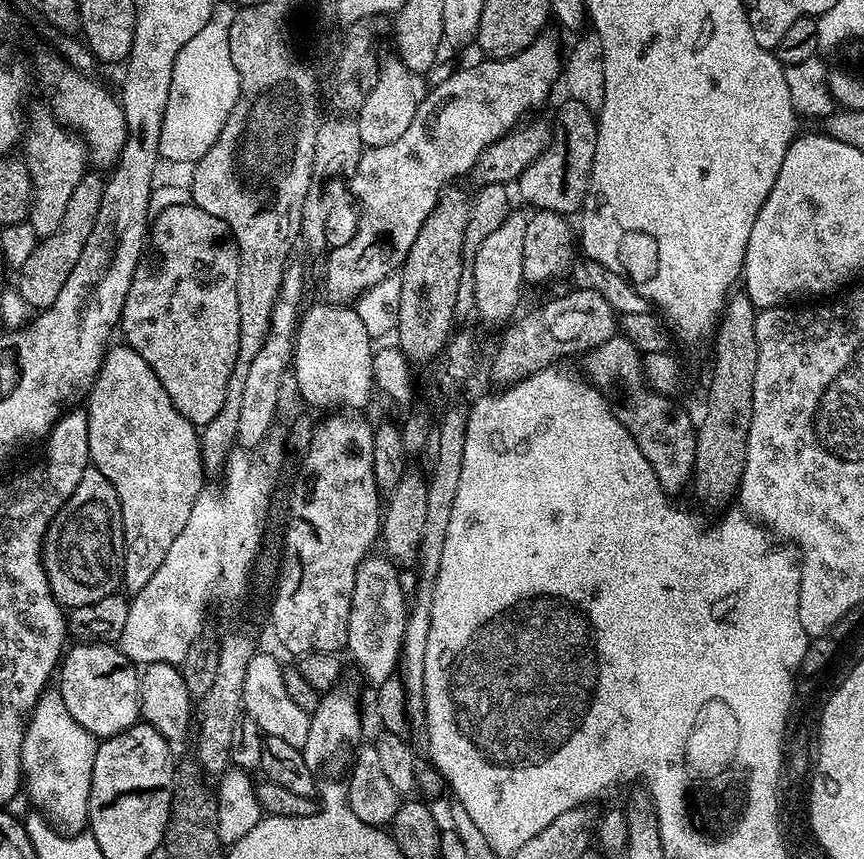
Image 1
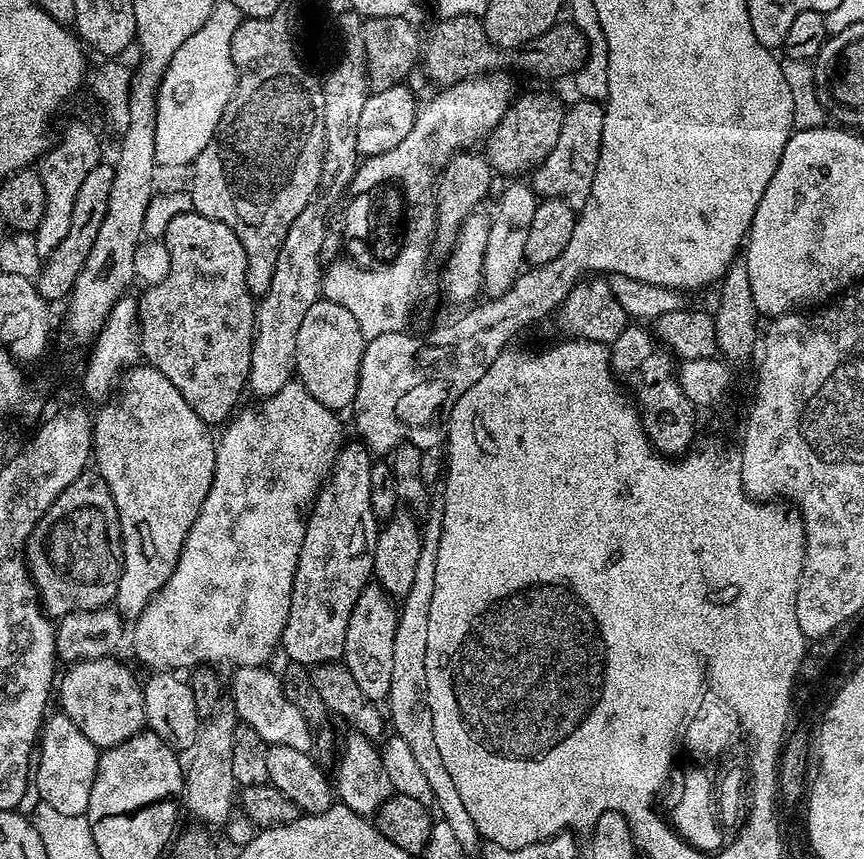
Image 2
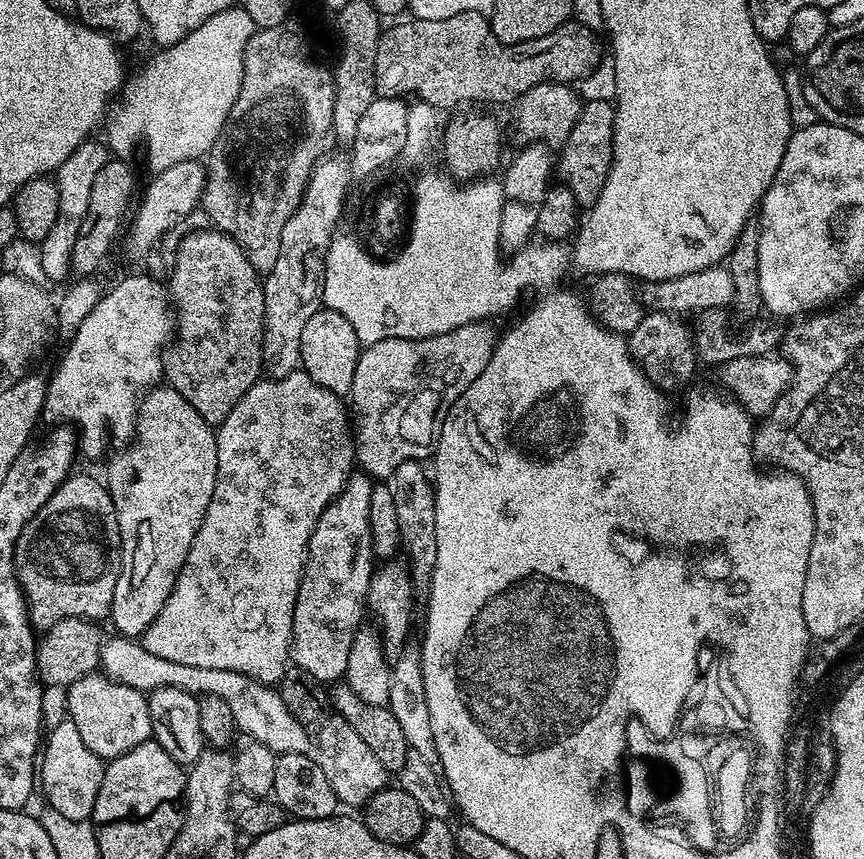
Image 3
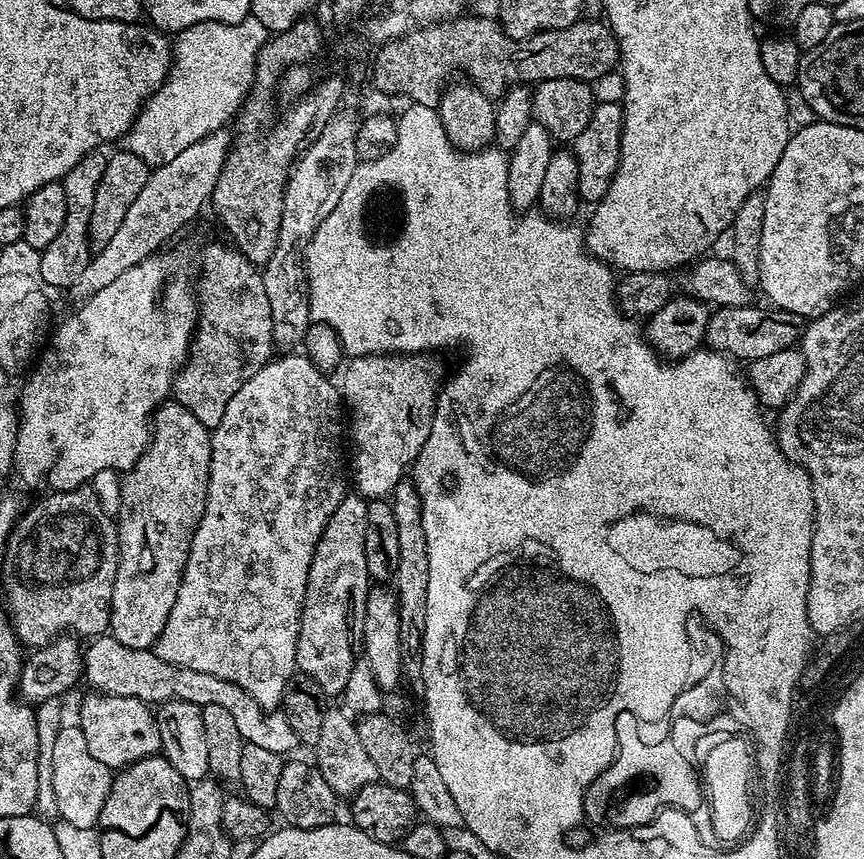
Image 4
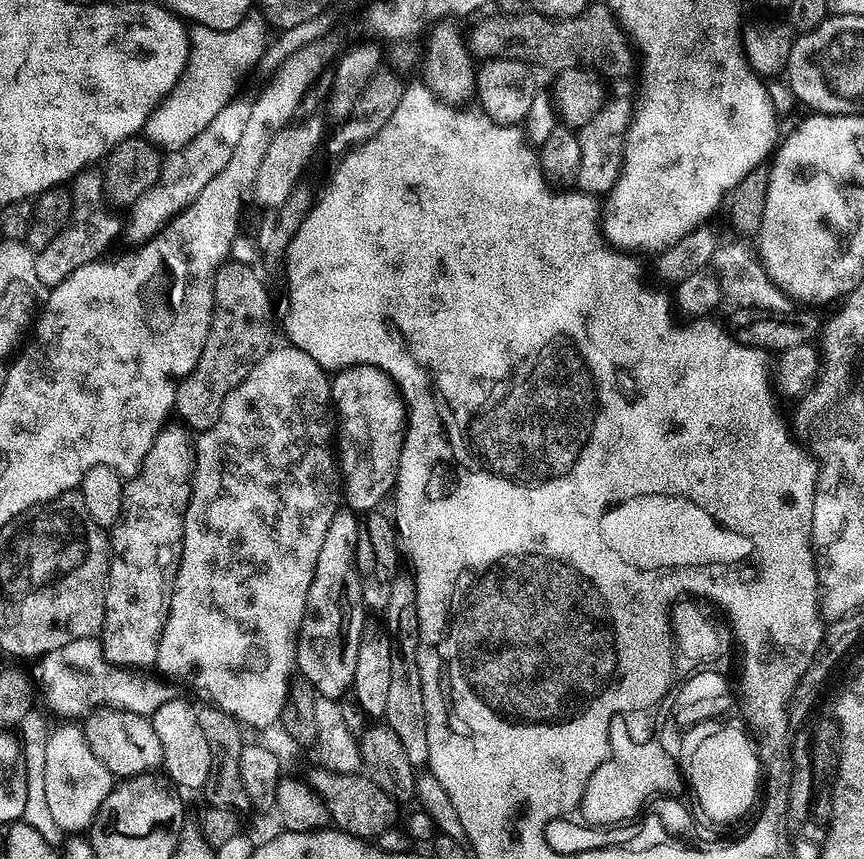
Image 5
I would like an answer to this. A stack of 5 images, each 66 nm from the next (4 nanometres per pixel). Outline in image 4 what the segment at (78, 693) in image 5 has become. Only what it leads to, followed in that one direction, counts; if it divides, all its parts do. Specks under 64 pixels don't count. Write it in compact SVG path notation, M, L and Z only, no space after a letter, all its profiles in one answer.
M101 634L89 644L92 645L87 645L84 648L83 674L83 679L86 682L88 680L89 689L115 696L138 698L143 704L149 706L159 706L168 700L190 702L197 704L200 709L206 706L223 706L226 710L230 710L234 722L238 725L238 730L242 733L245 744L263 746L265 750L274 750L281 754L288 754L292 747L297 747L296 732L290 726L288 719L285 718L283 711L265 710L246 690L242 690L242 686L226 682L226 678L214 678L214 674L202 674L202 670L190 670L186 666L174 666L174 662L162 662L162 658L158 658L155 650L122 646L122 642L118 642L111 634Z

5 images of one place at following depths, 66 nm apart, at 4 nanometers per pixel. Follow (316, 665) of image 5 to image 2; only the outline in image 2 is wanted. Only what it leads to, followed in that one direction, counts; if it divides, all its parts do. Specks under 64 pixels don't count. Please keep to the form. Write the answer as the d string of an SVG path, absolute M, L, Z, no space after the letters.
M345 443L336 454L331 475L317 493L306 516L305 536L302 538L298 566L293 578L289 616L282 630L280 648L293 664L315 666L336 662L344 655L343 643L350 623L351 611L358 602L358 596L373 579L372 555L376 549L378 521L370 506L370 470L374 460L363 443Z

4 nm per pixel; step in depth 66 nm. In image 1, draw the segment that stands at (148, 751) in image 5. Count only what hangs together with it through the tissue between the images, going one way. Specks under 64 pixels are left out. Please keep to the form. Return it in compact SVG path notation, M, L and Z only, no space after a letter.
M73 643L63 653L58 665L58 680L59 676L58 691L62 702L66 702L66 710L70 710L74 722L78 722L78 726L85 728L91 736L103 738L122 734L122 730L134 726L141 719L140 672L115 643Z

